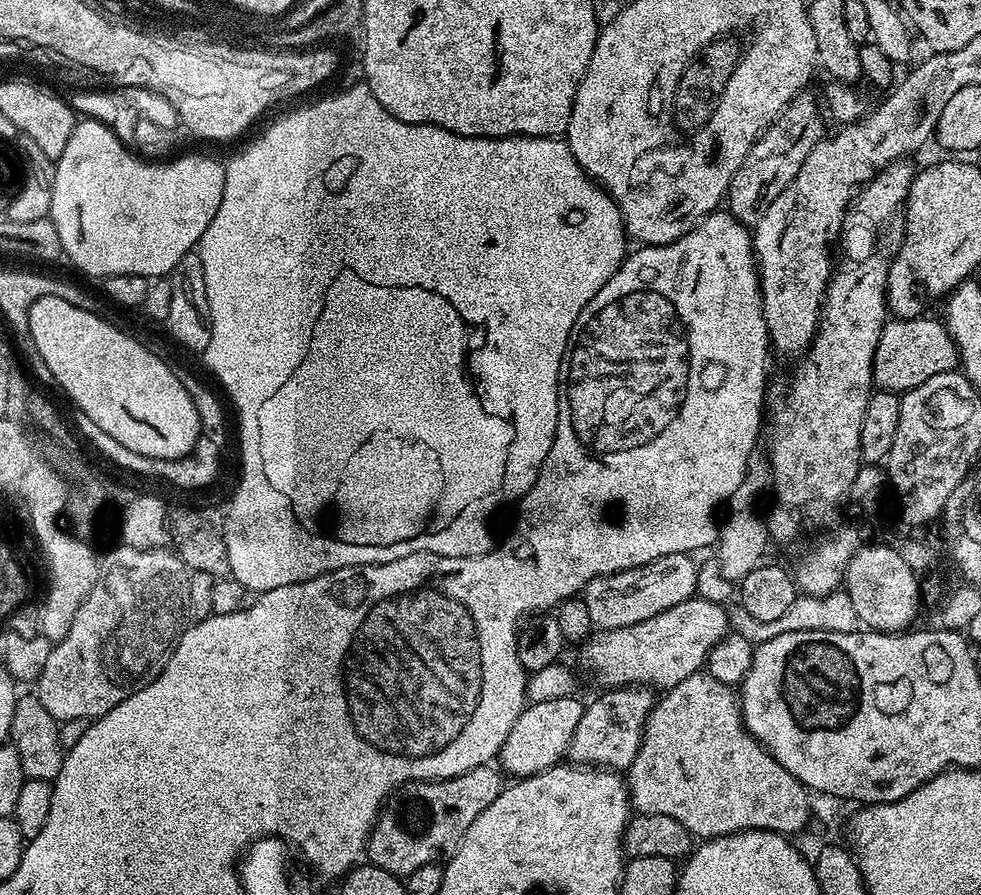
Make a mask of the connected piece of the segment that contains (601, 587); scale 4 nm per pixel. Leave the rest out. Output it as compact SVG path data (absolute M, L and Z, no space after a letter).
M670 554L641 568L594 578L582 593L593 625L600 630L634 626L638 622L646 622L646 618L654 618L654 614L662 614L662 610L670 610L670 606L678 606L678 602L693 599L698 592L698 564L692 560L695 559L688 554Z

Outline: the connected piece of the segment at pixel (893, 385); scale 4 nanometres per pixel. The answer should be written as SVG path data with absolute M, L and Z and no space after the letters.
M923 315L913 320L892 318L885 323L872 363L872 379L877 389L903 394L914 386L922 386L934 374L957 371L960 354L956 351L956 339L948 332L947 323L928 319Z

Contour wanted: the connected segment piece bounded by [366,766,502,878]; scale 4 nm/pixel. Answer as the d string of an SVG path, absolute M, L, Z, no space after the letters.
M485 766L449 780L417 780L403 785L376 818L376 825L368 835L367 859L394 876L406 878L418 866L451 856L470 830L470 822L498 798L502 787L499 775L495 767Z

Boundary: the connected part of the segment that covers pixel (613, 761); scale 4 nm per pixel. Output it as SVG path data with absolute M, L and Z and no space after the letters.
M629 686L626 688L610 688L601 691L597 700L584 704L584 713L578 722L578 730L574 730L574 738L570 738L567 759L576 766L595 766L605 770L627 770L634 762L644 737L644 724L652 712L654 703L653 689L648 686Z

